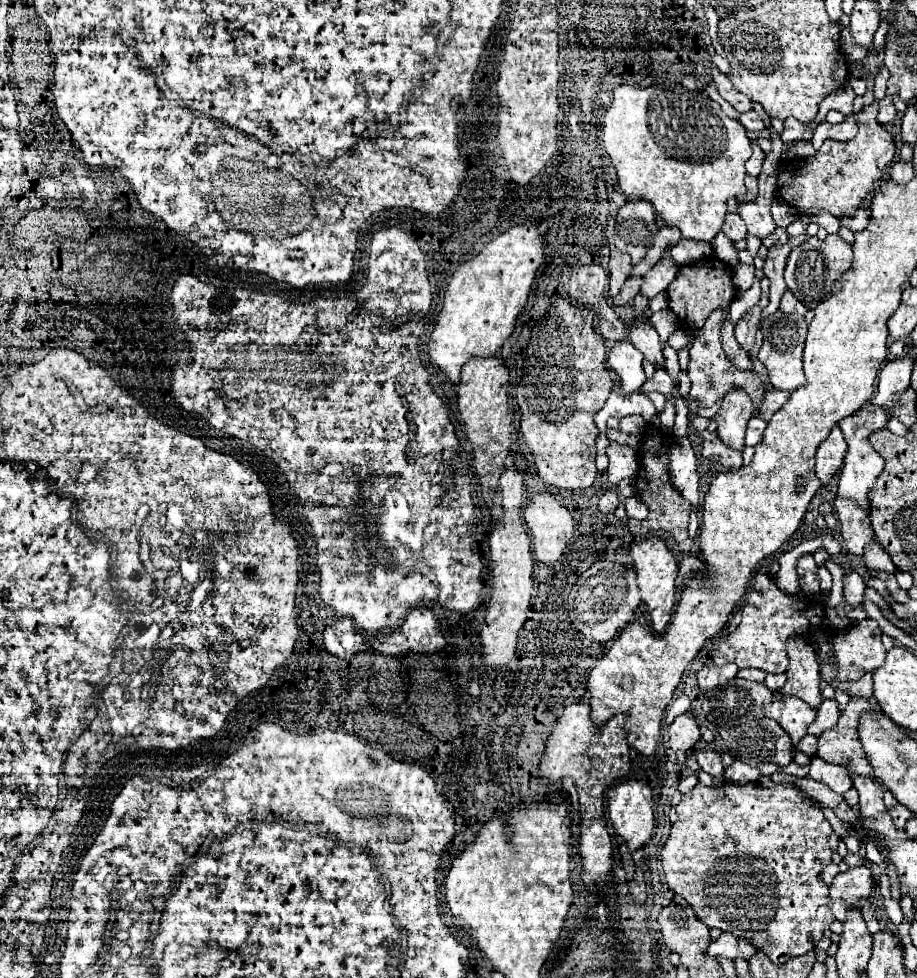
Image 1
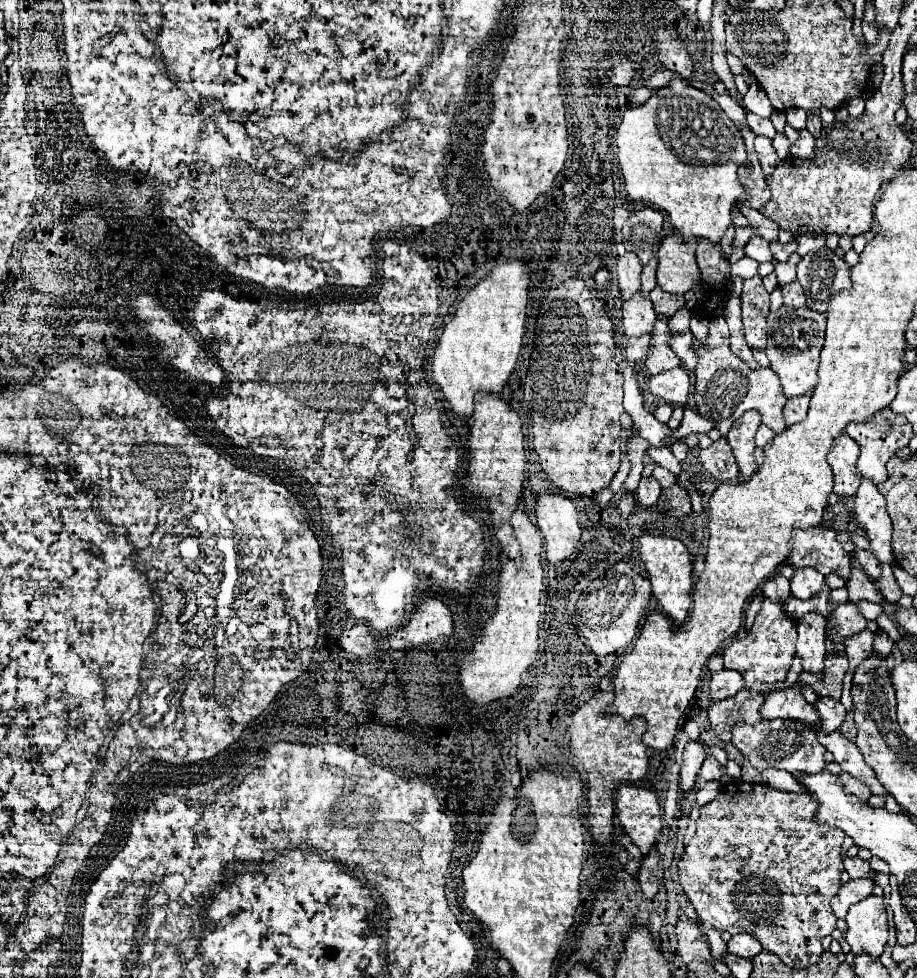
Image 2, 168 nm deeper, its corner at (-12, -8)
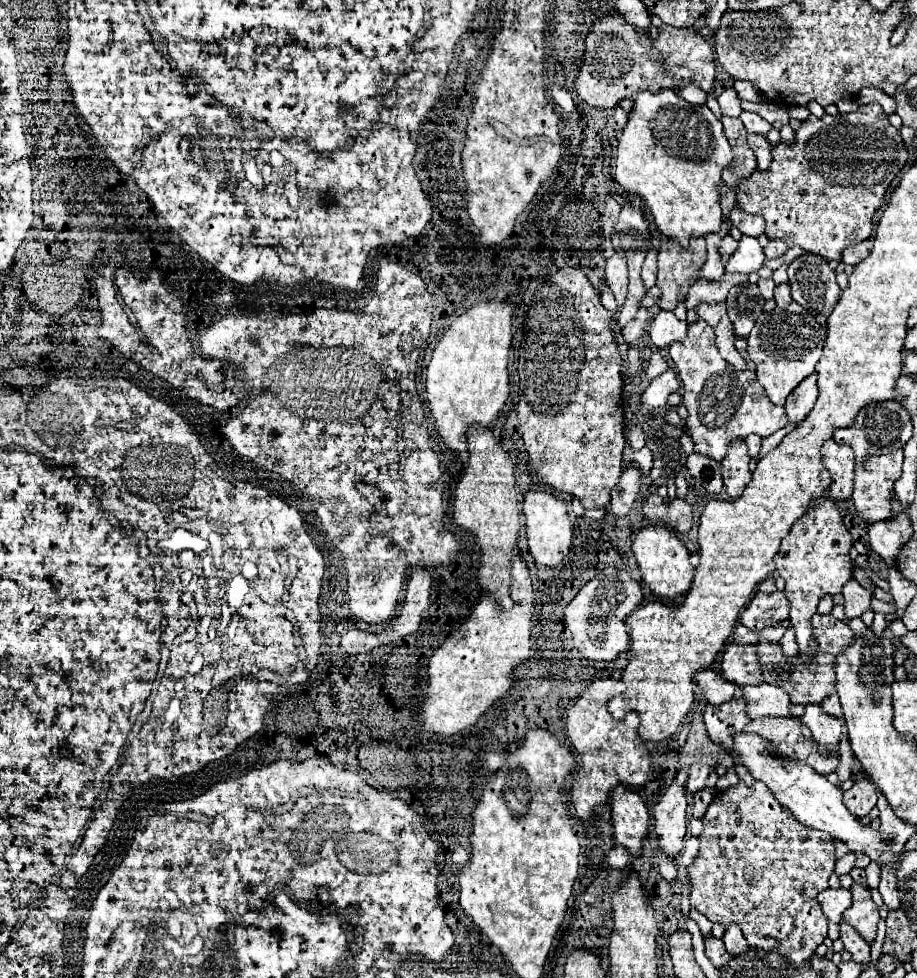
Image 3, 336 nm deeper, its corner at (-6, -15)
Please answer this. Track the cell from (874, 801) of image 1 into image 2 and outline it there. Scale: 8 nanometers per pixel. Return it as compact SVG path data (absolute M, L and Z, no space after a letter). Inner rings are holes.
M819 732L819 742L835 756L835 762L837 762L845 772L849 772L851 776L855 776L857 780L861 780L863 784L867 784L869 790L871 790L875 796L887 798L887 790L881 786L881 782L877 780L875 772L867 766L867 762L863 760L859 748L855 746L855 742L843 738L839 732L831 732L829 736L823 736L823 734Z

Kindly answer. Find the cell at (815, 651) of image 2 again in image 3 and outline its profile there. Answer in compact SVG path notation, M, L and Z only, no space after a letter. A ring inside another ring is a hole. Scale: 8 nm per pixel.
M819 497L815 505L793 523L789 535L781 541L781 547L775 555L775 565L777 573L785 581L785 591L787 591L785 595L791 605L789 621L797 633L797 643L801 653L809 655L817 649L811 631L811 617L817 611L819 599L823 595L841 593L843 585L853 577L853 561L849 557L851 547L853 541L847 527L843 525L839 507L829 497Z

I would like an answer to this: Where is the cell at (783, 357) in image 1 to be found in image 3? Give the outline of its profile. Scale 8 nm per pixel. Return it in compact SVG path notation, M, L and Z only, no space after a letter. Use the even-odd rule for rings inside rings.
M791 301L787 307L775 307L771 313L763 311L755 321L747 343L749 343L749 357L755 361L757 381L763 385L765 393L769 395L771 403L785 405L787 395L815 369L819 363L823 345L827 337L827 317L803 309L799 303Z

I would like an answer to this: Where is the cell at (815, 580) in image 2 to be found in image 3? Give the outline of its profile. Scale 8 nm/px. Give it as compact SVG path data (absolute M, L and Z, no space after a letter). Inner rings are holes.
M757 591L741 615L741 625L745 625L749 631L759 633L761 629L773 627L785 619L789 619L785 593L783 591L773 591L773 593Z

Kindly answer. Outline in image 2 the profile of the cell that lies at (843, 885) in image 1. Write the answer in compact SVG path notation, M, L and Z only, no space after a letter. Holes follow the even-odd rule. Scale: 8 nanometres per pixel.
M861 878L861 880L849 880L847 884L843 884L837 892L837 896L833 898L831 906L837 918L845 918L849 912L851 904L857 904L861 900L865 900L867 896L871 896L873 890L873 880L871 878Z

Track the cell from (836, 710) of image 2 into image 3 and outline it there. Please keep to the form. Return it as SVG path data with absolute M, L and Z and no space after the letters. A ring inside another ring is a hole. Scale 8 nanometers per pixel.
M837 693L827 695L827 697L821 701L821 709L827 711L829 715L833 715L833 717L841 717L841 703L839 703Z

